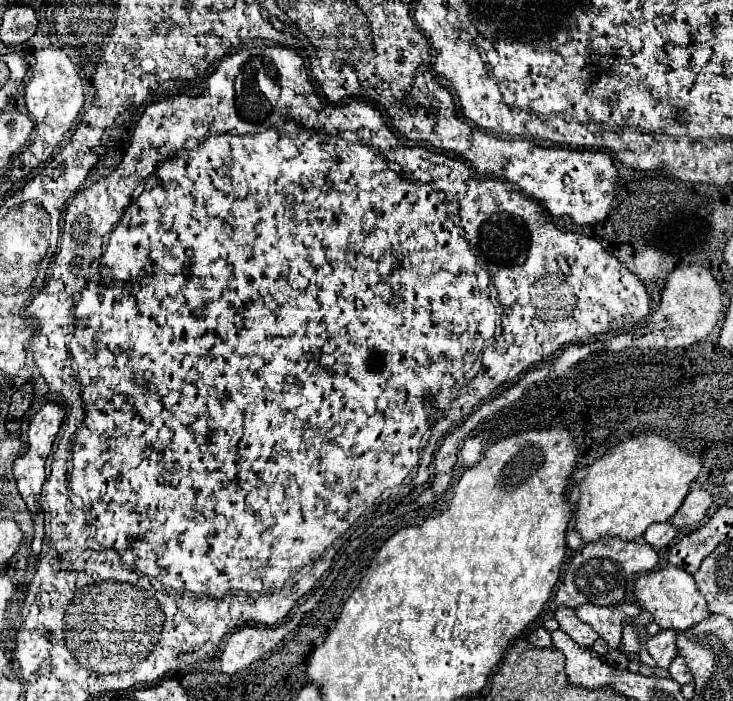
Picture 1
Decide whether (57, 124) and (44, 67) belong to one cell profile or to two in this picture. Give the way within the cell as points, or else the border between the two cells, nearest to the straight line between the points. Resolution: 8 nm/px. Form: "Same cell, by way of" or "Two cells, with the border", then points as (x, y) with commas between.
Same cell, by way of (51, 96)

